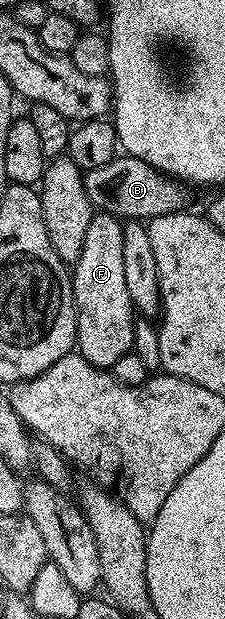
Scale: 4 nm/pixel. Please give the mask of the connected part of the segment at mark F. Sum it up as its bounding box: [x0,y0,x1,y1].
[71,213,137,370]

